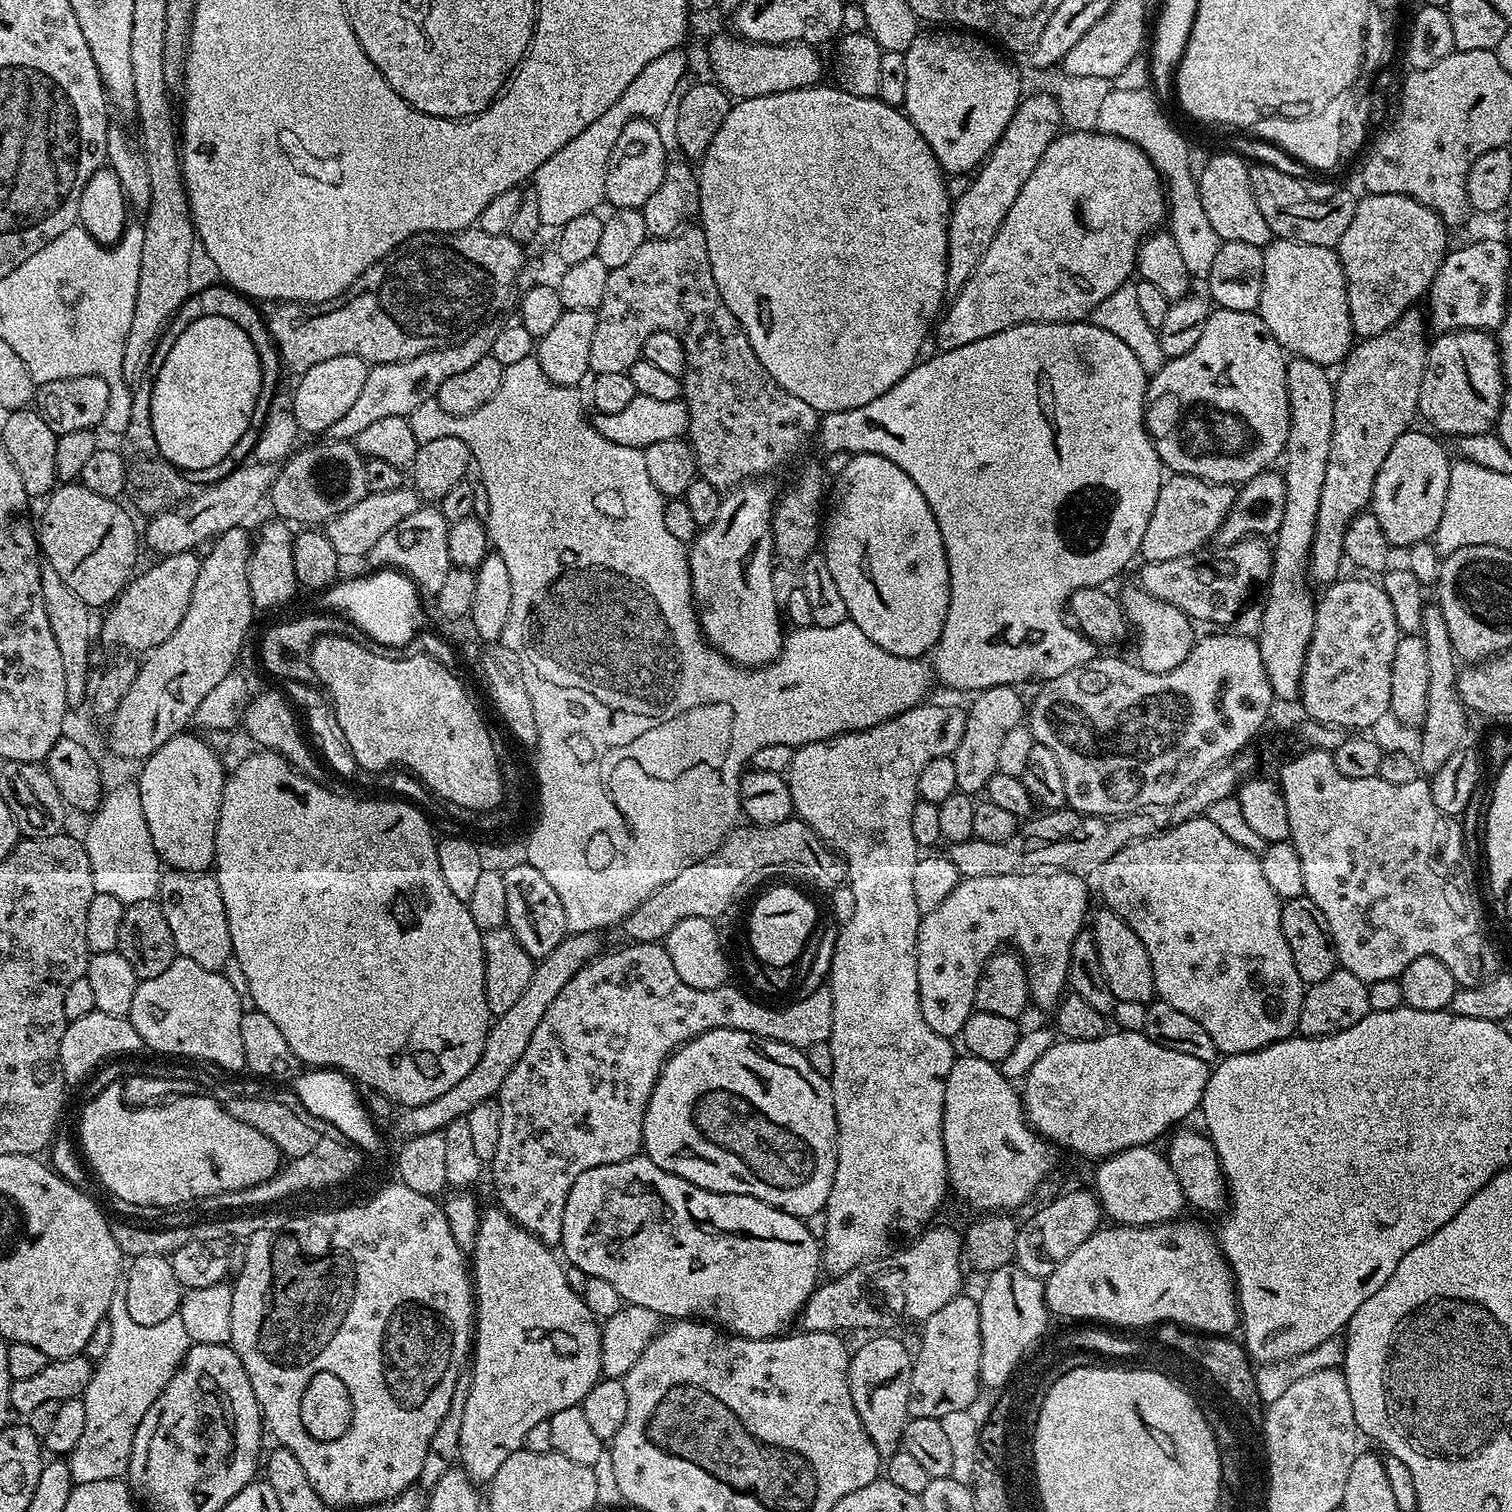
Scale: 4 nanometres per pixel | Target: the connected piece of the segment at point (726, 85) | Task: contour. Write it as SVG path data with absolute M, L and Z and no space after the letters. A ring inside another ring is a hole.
M739 34L716 36L708 44L711 79L729 97L745 100L766 94L782 94L786 90L810 88L821 83L824 64L810 44L769 44L747 39Z

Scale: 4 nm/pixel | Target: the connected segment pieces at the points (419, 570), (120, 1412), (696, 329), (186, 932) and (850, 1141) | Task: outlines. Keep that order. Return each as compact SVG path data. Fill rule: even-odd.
M422 506L414 514L410 514L410 518L402 518L402 522L394 526L394 530L378 538L378 543L368 552L367 563L372 563L371 567L376 570L395 569L404 573L425 597L435 598L446 574L454 567L446 547L448 525L449 522L442 518L439 507Z
M118 1286L114 1290L114 1298L110 1298L106 1319L111 1324L110 1350L106 1350L104 1357L95 1365L92 1380L84 1389L82 1399L86 1406L86 1427L82 1429L82 1439L79 1440L78 1446L70 1454L72 1479L76 1484L114 1480L127 1473L134 1434L142 1418L146 1418L146 1410L154 1406L158 1394L166 1390L170 1378L174 1378L174 1374L180 1369L180 1363L184 1361L190 1347L186 1326L178 1314L166 1318L166 1322L158 1322L155 1326L138 1326L138 1322L134 1322L134 1318L130 1318L126 1310L126 1294L123 1287Z
M699 226L685 227L677 232L675 236L661 236L644 240L642 246L638 246L638 251L626 261L626 266L618 266L609 271L606 278L606 294L602 294L602 302L596 312L594 342L590 342L591 371L595 374L627 372L630 366L634 366L636 360L641 359L646 338L650 338L650 334L654 334L658 330L666 330L670 334L677 336L686 350L688 368L682 377L682 396L687 403L688 413L690 414L686 439L696 455L699 479L710 482L718 489L731 490L751 481L753 478L767 477L764 476L767 472L772 472L779 464L786 463L811 436L813 439L817 435L822 419L821 413L816 412L814 406L802 402L802 398L794 398L794 394L790 394L790 390L782 390L782 386L778 386L778 382L774 382L774 378L770 378L770 374L766 374L766 366L762 366L762 362L758 362L758 358L754 354L754 346L750 346L750 338L746 338L744 333L744 327L740 325L738 318L734 318L734 314L730 314L730 306L726 306L726 302L722 302L722 294L718 290L718 282L714 282L714 274L710 266L710 254L706 250L704 229Z
M165 871L160 878L158 899L162 915L166 922L170 922L170 934L174 934L177 953L190 958L190 962L198 962L198 966L205 970L223 972L233 954L226 906L222 906L222 890L218 890L215 875Z
M921 702L914 708L907 708L905 712L899 712L891 720L884 720L862 732L840 732L828 740L802 744L795 749L793 760L786 771L795 815L805 820L832 851L839 852L843 856L848 866L846 884L854 890L854 914L850 922L842 925L836 939L832 972L828 975L827 982L827 987L832 989L832 1005L834 1006L832 1034L827 1041L830 1050L834 1050L834 1074L830 1078L830 1083L836 1111L836 1169L834 1170L834 1186L830 1186L828 1205L822 1213L822 1219L824 1219L822 1268L832 1278L842 1276L854 1267L858 1267L859 1264L866 1263L873 1255L872 1248L886 1247L888 1239L895 1232L901 1232L902 1235L908 1236L907 1238L915 1237L929 1223L927 1220L939 1210L944 1195L950 1192L948 1163L944 1149L944 1103L946 1102L946 1082L952 1063L958 1059L958 1052L952 1049L953 1041L949 1037L930 1030L926 1018L922 1018L918 990L918 962L916 961L916 943L922 914L918 910L918 902L914 902L914 866L918 859L918 845L914 833L910 830L910 822L918 799L916 794L918 774L922 774L922 766L926 766L926 762L934 762L934 758L952 755L958 742L962 742L962 730L966 730L968 714L963 707L959 708L956 704L928 703Z

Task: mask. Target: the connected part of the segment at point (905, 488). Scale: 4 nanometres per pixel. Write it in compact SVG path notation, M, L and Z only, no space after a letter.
M861 452L853 455L843 468L839 469L836 480L836 505L832 508L832 513L827 513L826 519L822 524L822 555L826 558L826 566L830 566L830 574L834 574L834 583L838 585L838 591L842 593L843 600L846 601L848 619L852 620L882 650L890 654L898 654L902 658L924 658L935 649L940 643L942 626L946 622L946 610L950 602L950 574L948 573L948 559L946 550L942 542L942 530L938 530L938 522L926 502L922 498L922 490L914 486L910 474L906 474L894 462L882 458L878 454L866 454Z

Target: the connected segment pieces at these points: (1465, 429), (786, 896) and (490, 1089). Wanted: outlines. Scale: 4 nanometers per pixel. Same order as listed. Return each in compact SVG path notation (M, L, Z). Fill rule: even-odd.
M1456 329L1453 332L1445 332L1437 335L1429 345L1428 360L1426 370L1423 372L1422 387L1419 391L1419 415L1436 429L1437 433L1450 434L1453 438L1461 436L1469 436L1470 434L1484 433L1491 431L1496 423L1497 418L1500 416L1501 402L1504 399L1504 382L1503 372L1500 369L1500 351L1499 343L1493 338L1491 333L1483 329Z
M780 884L777 888L762 893L752 904L752 913L748 916L748 944L753 952L751 955L764 966L795 965L817 928L815 902L806 893Z
M573 932L565 936L562 942L558 942L558 946L550 950L550 954L539 957L538 963L532 969L530 986L526 986L526 994L522 994L522 998L518 998L518 1002L514 1002L514 1006L506 1010L506 1014L493 1019L482 1050L482 1058L478 1058L474 1070L470 1070L470 1074L466 1074L462 1082L450 1086L446 1094L434 1098L434 1102L404 1108L401 1116L395 1117L396 1132L401 1141L413 1140L415 1136L431 1132L443 1132L450 1122L467 1117L468 1112L478 1106L478 1102L486 1102L499 1093L502 1082L506 1082L506 1074L510 1074L510 1070L514 1070L514 1065L518 1063L518 1058L522 1058L526 1046L530 1043L530 1034L534 1034L538 1022L542 1022L542 1014L546 1014L558 990L562 990L562 986L570 982L570 978L582 965L601 955L600 938L600 932Z

